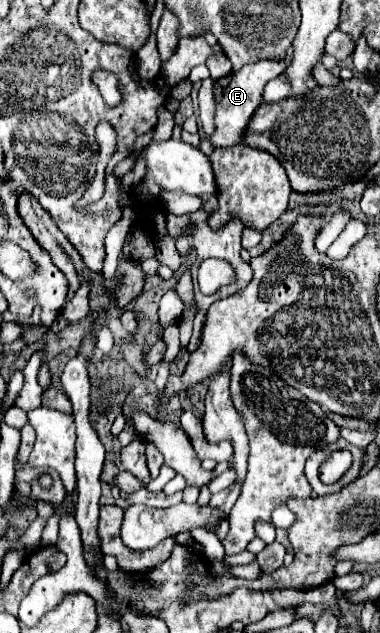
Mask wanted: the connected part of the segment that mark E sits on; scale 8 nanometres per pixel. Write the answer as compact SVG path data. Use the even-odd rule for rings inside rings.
M262 60L256 64L248 64L248 66L240 68L238 72L230 72L228 76L214 82L212 92L214 92L214 100L216 100L216 110L214 110L216 130L210 136L210 142L214 148L230 148L234 144L244 142L244 134L248 130L248 124L250 124L256 108L262 104L264 86L272 78L280 76L284 70L286 70L284 60Z

